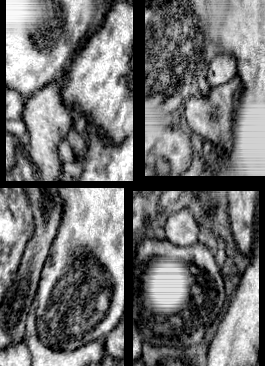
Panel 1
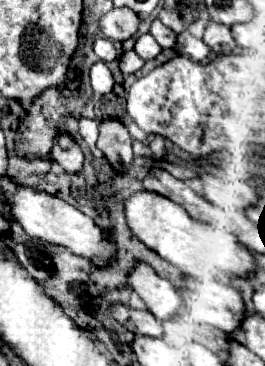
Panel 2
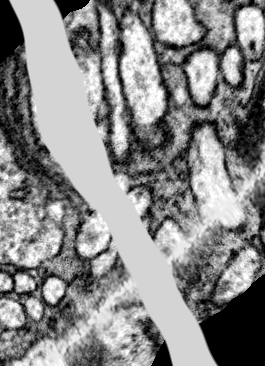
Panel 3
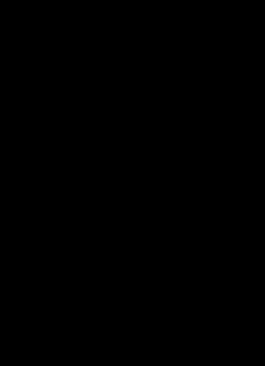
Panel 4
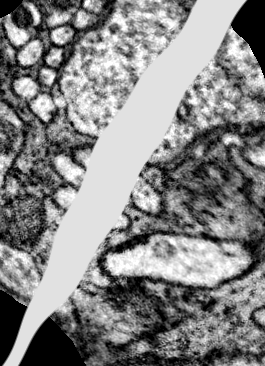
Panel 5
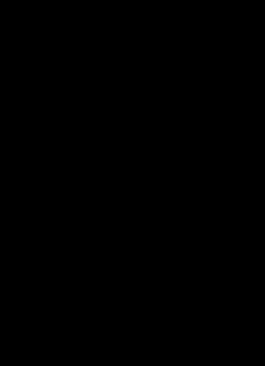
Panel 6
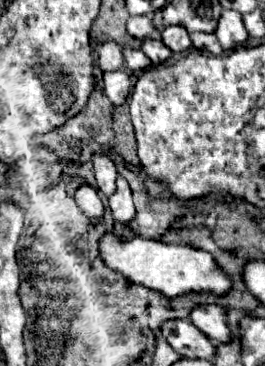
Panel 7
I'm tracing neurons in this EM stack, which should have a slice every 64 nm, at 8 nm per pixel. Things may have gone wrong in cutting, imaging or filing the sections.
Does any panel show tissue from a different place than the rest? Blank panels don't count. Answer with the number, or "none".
1

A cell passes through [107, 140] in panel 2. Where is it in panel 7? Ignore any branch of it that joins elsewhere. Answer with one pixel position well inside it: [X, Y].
[123, 209]

